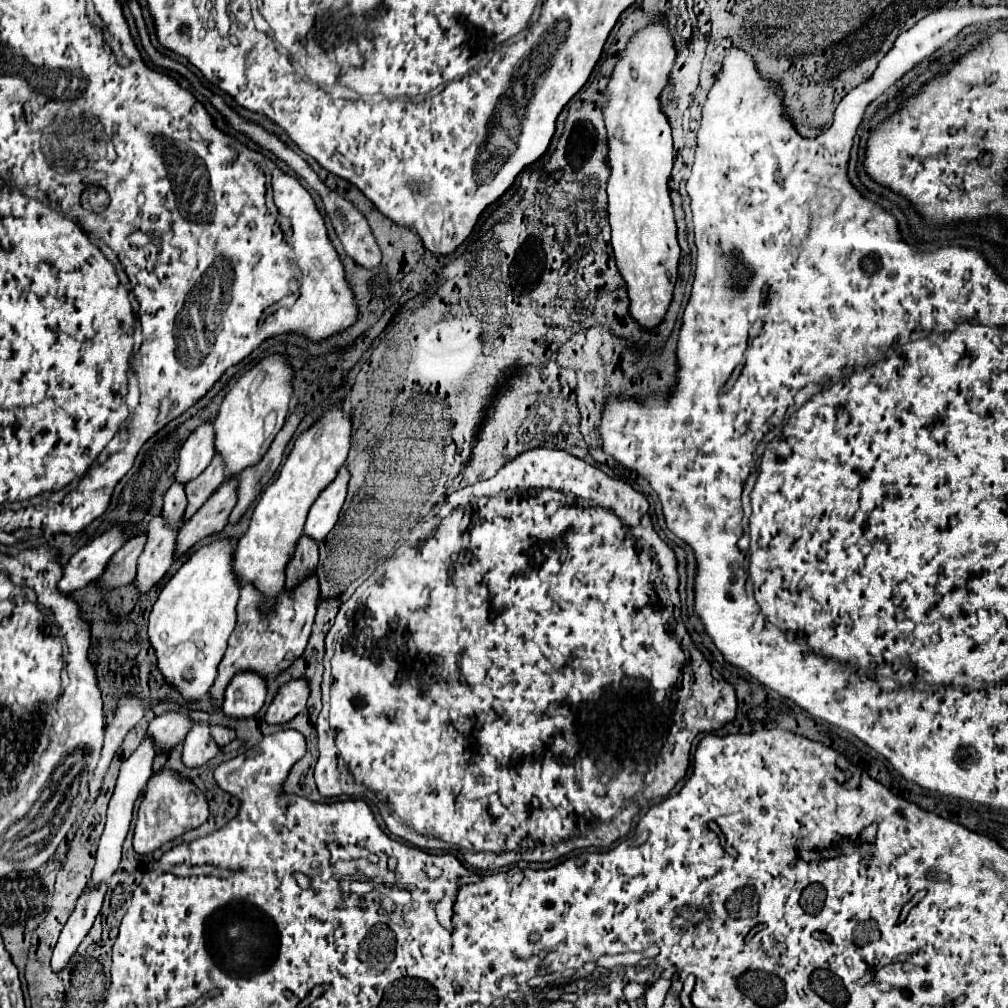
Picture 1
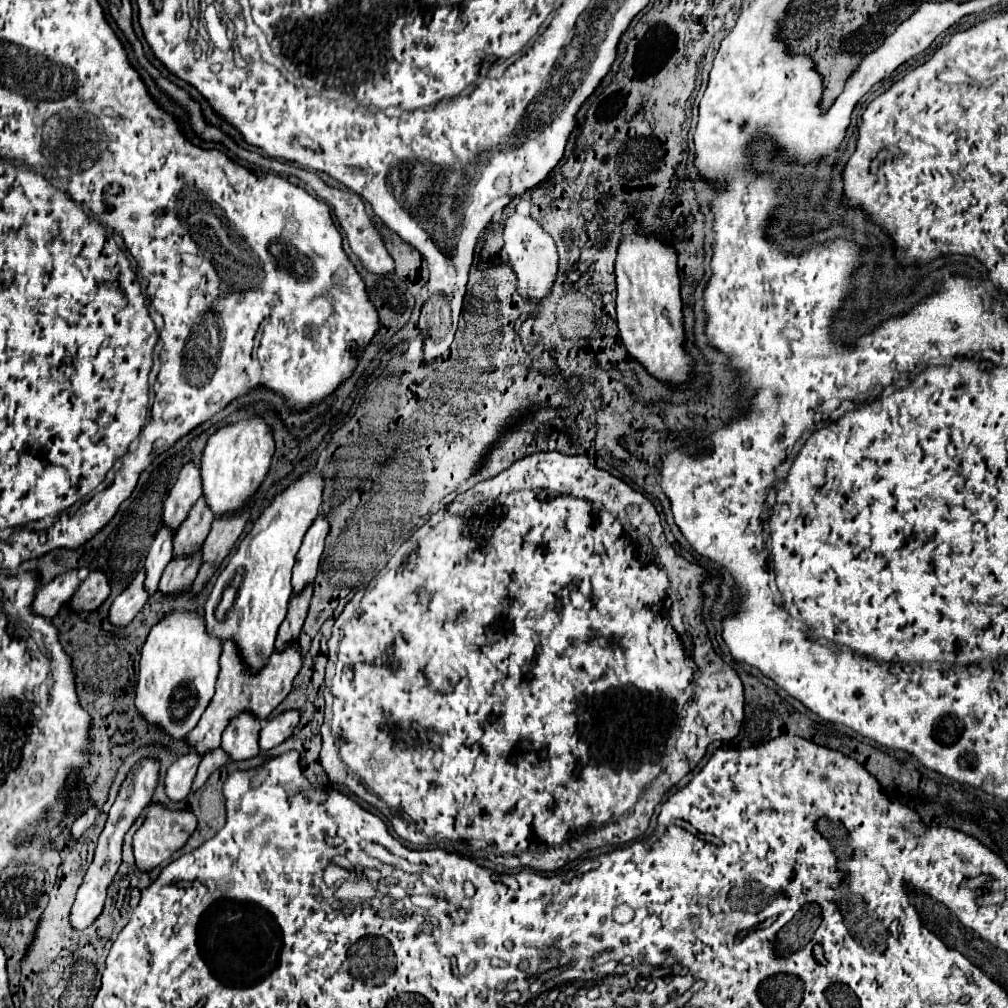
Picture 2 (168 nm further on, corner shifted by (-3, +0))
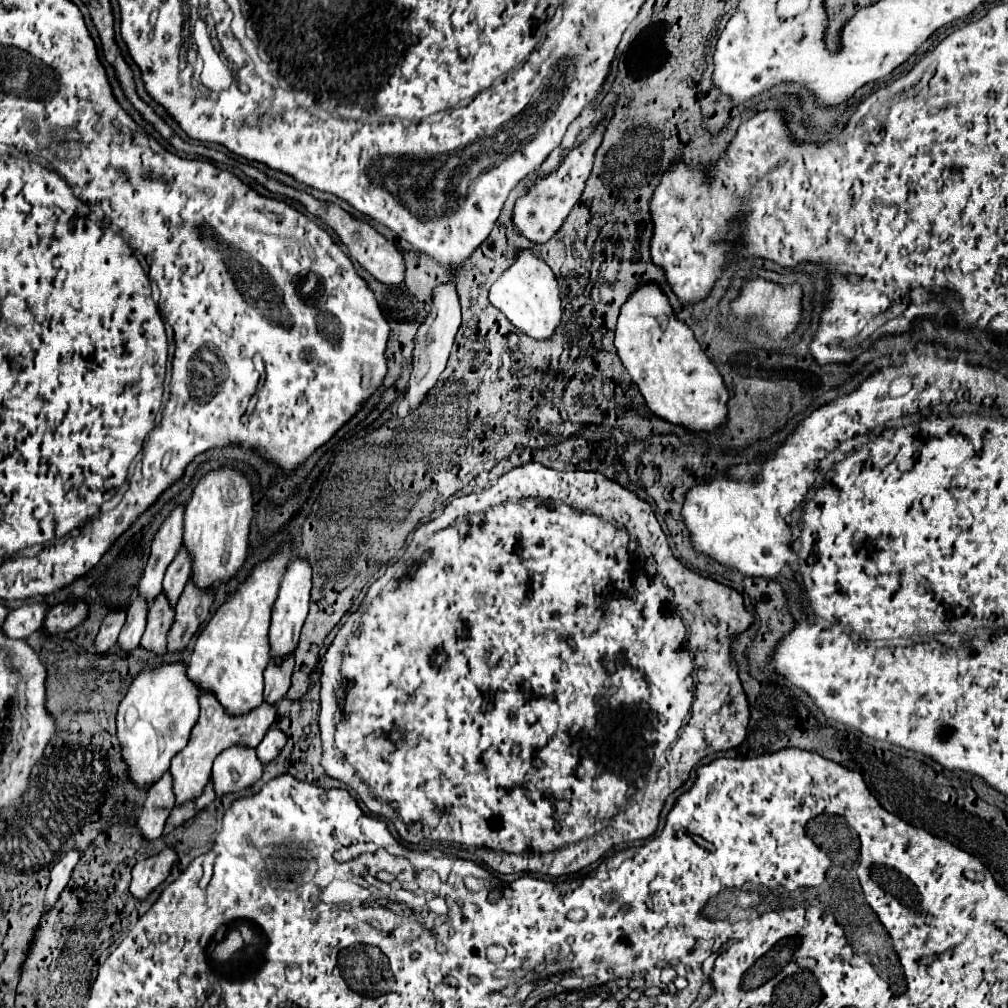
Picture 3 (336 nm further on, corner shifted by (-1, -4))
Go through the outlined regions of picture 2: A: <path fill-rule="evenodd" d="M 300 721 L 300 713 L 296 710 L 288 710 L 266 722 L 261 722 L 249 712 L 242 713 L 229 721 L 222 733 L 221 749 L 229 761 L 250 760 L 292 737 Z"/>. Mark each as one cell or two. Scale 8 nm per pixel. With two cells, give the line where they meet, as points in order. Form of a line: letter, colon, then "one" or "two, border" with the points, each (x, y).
A: two, border (262, 722), (258, 732), (258, 746), (262, 751)

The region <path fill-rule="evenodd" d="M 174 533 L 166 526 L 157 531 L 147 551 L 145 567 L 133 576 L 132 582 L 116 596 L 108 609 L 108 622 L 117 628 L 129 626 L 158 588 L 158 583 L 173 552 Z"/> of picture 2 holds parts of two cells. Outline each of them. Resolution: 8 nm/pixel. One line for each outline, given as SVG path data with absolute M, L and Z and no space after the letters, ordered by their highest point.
M161 526L157 531L154 542L147 551L145 558L145 579L143 588L148 597L155 596L158 583L168 563L171 562L173 552L174 533L166 526Z
M145 569L133 576L132 582L116 596L108 609L108 622L117 628L129 626L134 617L142 611L150 597L144 590Z

